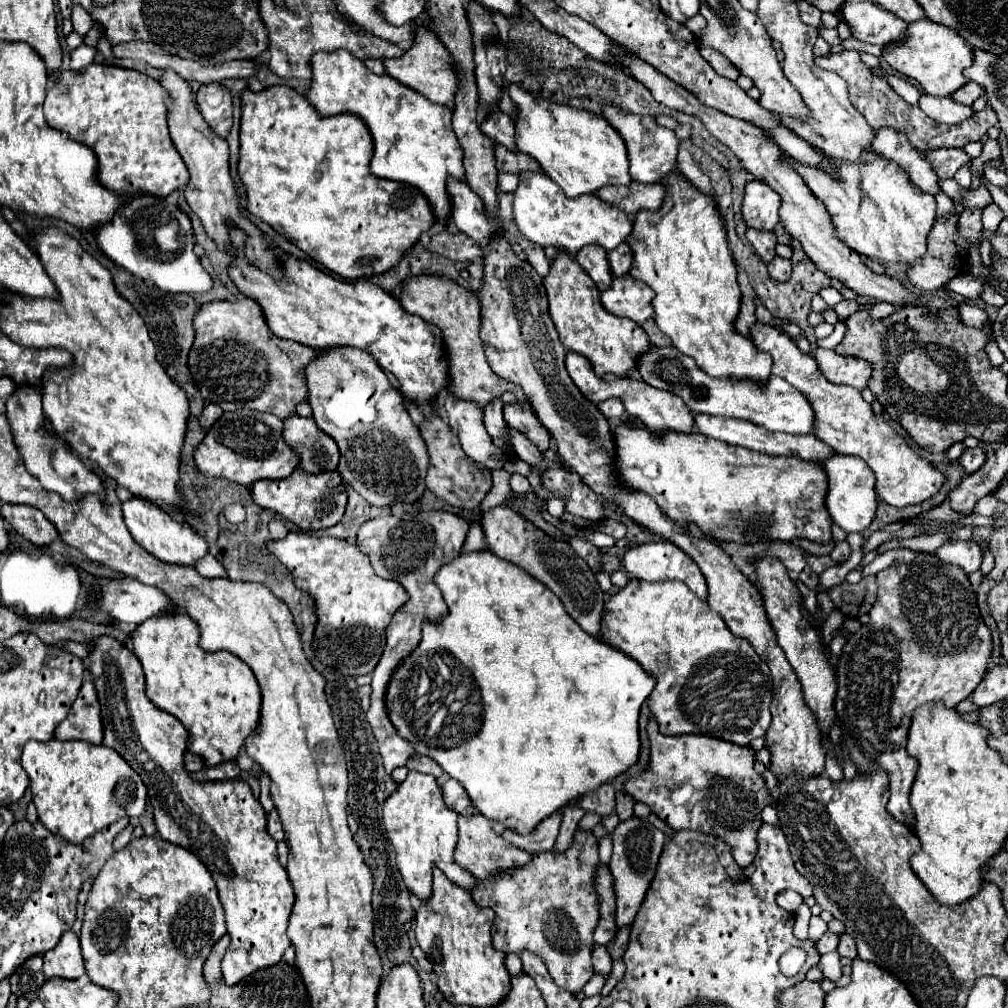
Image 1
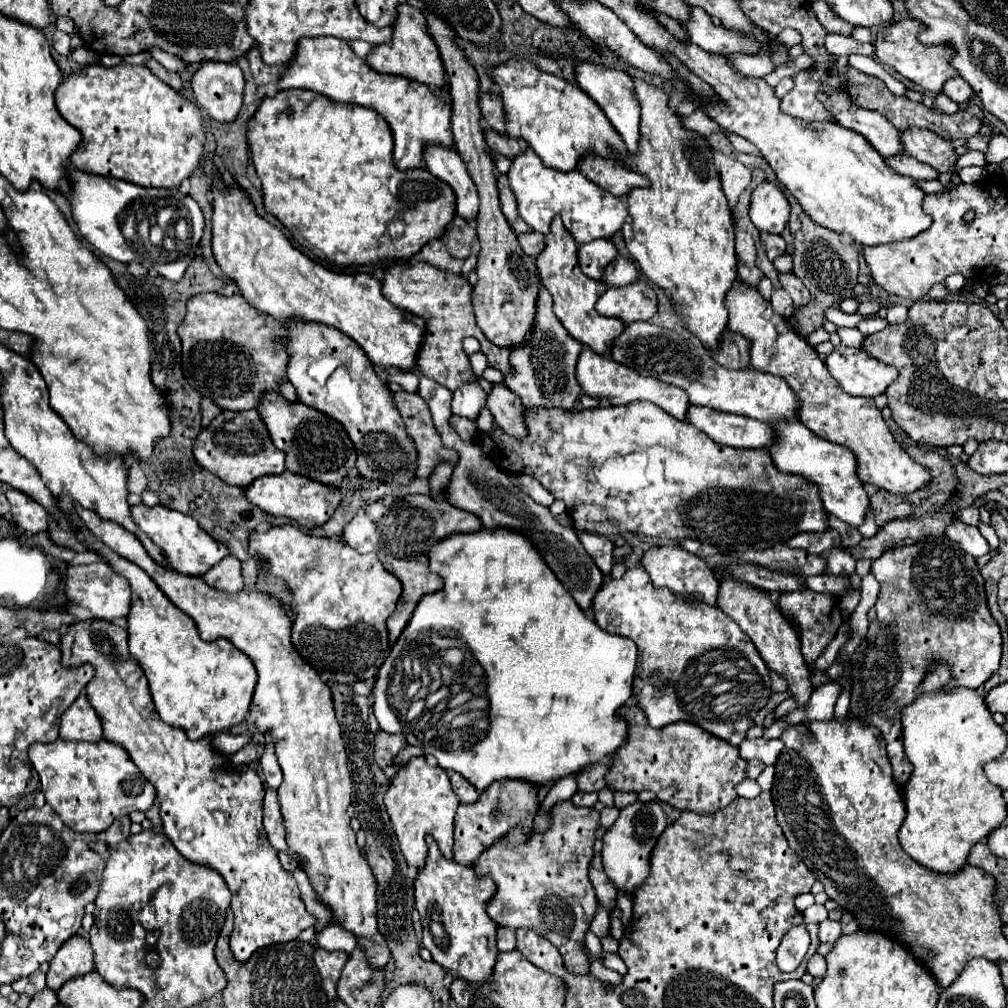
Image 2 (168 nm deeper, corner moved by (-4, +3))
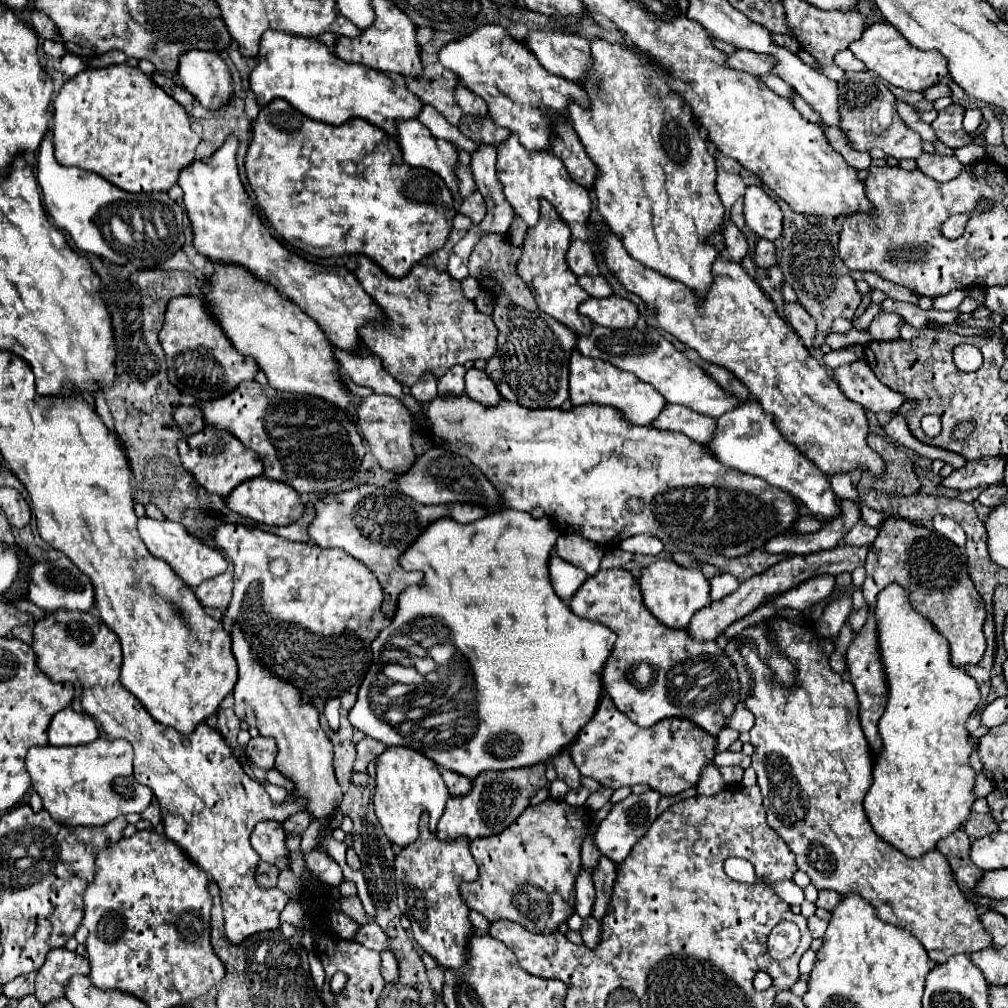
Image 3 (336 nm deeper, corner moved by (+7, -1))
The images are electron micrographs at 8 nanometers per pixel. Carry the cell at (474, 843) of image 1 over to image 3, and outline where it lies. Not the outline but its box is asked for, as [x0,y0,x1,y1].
[437,763,547,841]

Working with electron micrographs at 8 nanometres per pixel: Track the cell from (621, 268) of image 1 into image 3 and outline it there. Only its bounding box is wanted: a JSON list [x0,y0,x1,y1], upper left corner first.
[579,275,611,297]

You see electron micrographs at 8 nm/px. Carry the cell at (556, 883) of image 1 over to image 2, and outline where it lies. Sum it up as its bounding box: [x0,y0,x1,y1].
[474,801,600,973]

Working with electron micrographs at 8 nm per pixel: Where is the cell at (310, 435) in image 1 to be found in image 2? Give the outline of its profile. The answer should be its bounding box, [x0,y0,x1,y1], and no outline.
[258,393,356,483]

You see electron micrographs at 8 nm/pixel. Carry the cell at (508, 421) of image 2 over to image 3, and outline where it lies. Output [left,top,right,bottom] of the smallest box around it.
[465,367,503,405]

